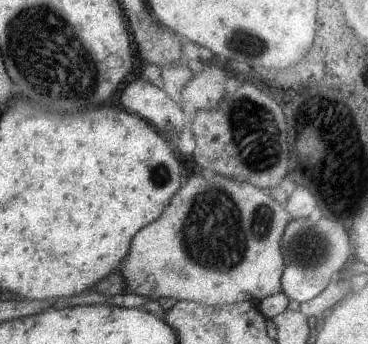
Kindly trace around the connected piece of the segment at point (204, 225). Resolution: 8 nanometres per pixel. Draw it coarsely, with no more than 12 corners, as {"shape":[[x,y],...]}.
{"shape":[[189,176],[133,234],[124,294],[207,306],[281,292],[289,214]]}

